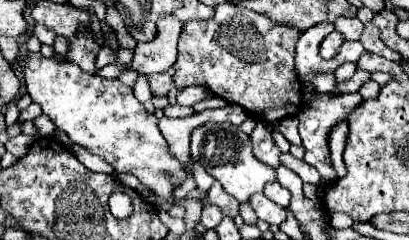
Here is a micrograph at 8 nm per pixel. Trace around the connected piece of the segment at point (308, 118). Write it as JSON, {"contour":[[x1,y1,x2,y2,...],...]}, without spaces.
{"contour":[[319,94,319,98,303,108,299,112,301,116,301,126,299,126,299,132,301,132,301,138,303,138,303,146,305,146,305,162,315,166,321,174,321,186,329,186,337,180,336,172,331,168,331,160,329,160,329,132,333,130,333,126,341,124,341,122,347,122,347,116,351,114,353,108,357,108,359,104,363,102,363,98,359,94,339,94,339,96,325,96,325,94]]}

